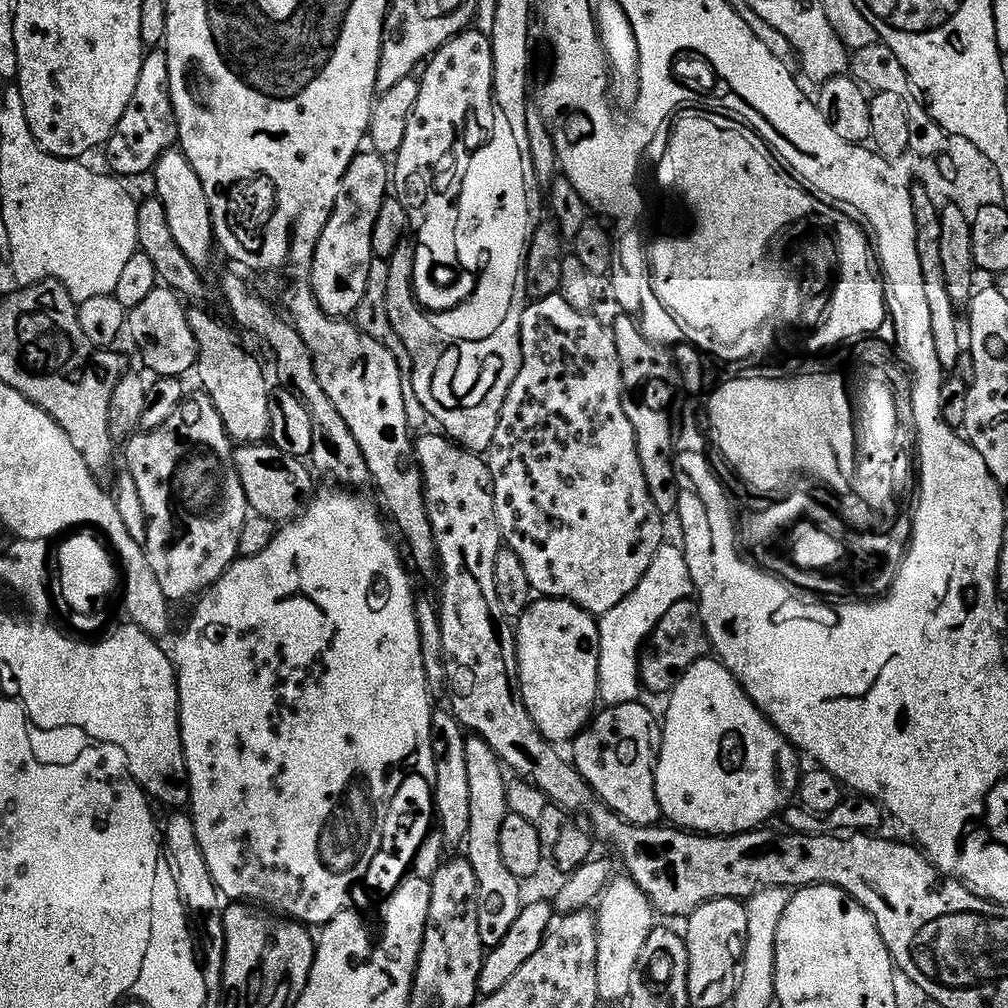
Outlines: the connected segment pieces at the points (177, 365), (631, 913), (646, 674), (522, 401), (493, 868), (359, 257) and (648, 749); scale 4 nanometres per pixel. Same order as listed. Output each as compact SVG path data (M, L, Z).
M158 286L154 291L141 302L139 306L131 309L126 316L126 328L132 332L132 340L136 343L136 348L140 351L140 356L144 359L144 364L150 371L156 372L157 377L179 376L187 377L187 372L191 373L195 369L198 354L198 346L194 338L194 330L190 330L188 321L188 308L185 301L177 296L171 288L167 286Z
M627 874L617 875L603 891L598 900L600 912L596 916L598 930L598 994L601 1001L628 1000L630 982L634 978L634 966L638 966L638 954L646 946L653 928L657 927L658 916L650 898Z
M689 598L682 602L674 602L666 614L662 614L662 622L652 631L647 641L646 650L640 654L640 683L645 689L652 692L671 693L676 683L699 660L709 655L708 631L700 613L699 603Z
M558 294L550 298L531 301L522 314L520 327L520 345L522 346L522 366L518 378L514 378L514 386L510 386L510 394L506 394L506 402L502 406L502 414L498 422L498 430L494 430L492 446L487 453L488 468L492 472L494 486L494 506L496 521L500 524L503 543L518 554L526 574L530 578L533 593L553 600L568 600L586 612L599 618L604 616L622 598L626 598L642 582L646 570L654 562L654 554L658 554L660 545L665 543L665 517L660 515L658 506L654 506L654 498L650 498L650 490L646 486L646 474L642 474L642 462L638 458L638 442L631 420L626 416L624 399L623 368L620 365L618 345L615 342L613 329L602 326L598 318L587 312L574 310L566 298Z
M472 734L467 737L465 742L466 748L466 765L470 782L470 828L466 841L466 858L474 866L474 878L478 878L478 934L482 938L485 949L491 950L510 934L510 926L514 926L515 920L518 919L522 903L520 901L520 881L510 870L506 870L506 862L502 862L502 846L498 838L502 838L502 822L506 822L508 817L508 784L504 775L506 769L500 763L498 754L490 745L481 738L481 736Z
M372 150L361 151L350 162L346 174L342 178L342 186L338 190L338 202L332 211L332 217L322 230L320 240L316 244L316 253L312 259L310 283L316 291L316 300L320 304L320 312L328 318L348 318L355 313L362 302L362 294L366 294L366 278L370 274L370 266L374 259L372 239L374 238L375 220L378 218L385 197L390 192L390 164L385 157Z
M637 702L634 704L613 704L603 709L605 712L595 717L589 723L588 727L571 741L570 748L572 748L572 756L570 755L571 763L574 765L577 772L580 774L581 780L586 781L592 787L593 793L606 805L611 808L621 820L627 820L629 824L637 826L656 826L661 823L662 813L660 811L660 803L656 797L656 761L658 759L658 720L652 717L650 709L644 705L644 702Z

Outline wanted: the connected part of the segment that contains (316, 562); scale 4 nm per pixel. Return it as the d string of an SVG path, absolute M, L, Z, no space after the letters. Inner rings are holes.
M352 490L336 491L340 492L324 492L321 496L319 493L296 519L287 521L277 531L274 542L270 542L270 546L266 546L266 550L262 550L262 554L246 556L232 563L225 570L225 573L222 574L220 580L199 597L200 605L197 606L196 613L193 614L192 621L189 622L188 629L184 632L184 641L177 646L176 652L174 651L176 681L180 687L180 733L182 734L182 746L184 747L184 760L188 763L190 815L198 834L198 846L202 846L202 854L206 858L206 866L210 866L210 878L214 878L221 897L227 898L232 902L255 902L265 909L275 910L277 913L283 914L285 917L291 918L305 926L313 926L312 924L323 926L330 923L340 913L339 908L342 906L347 908L358 905L361 908L367 909L370 907L377 909L381 906L383 908L390 906L390 898L396 893L397 886L413 867L420 845L432 831L436 816L433 785L436 782L437 770L436 758L432 749L431 730L432 713L434 711L432 699L434 699L434 696L428 686L426 666L422 662L422 642L420 641L420 630L418 628L418 618L416 617L418 595L416 596L415 590L412 589L412 580L408 577L409 569L406 567L405 557L402 555L402 552L402 557L400 557L400 552L396 549L395 542L392 541L393 533L382 515L381 509L379 507L376 509L366 497L360 496L364 494L357 494ZM392 838L399 839L401 844L388 844L385 848L376 848L376 844L380 844L380 839L387 840L390 843Z

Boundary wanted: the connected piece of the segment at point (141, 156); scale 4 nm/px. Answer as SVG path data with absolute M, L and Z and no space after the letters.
M153 47L142 62L142 74L138 74L138 86L126 114L118 118L118 126L108 140L108 164L117 177L144 176L153 171L162 154L173 151L180 139L178 114L174 114L174 98L170 98L170 70L168 53L163 47Z

